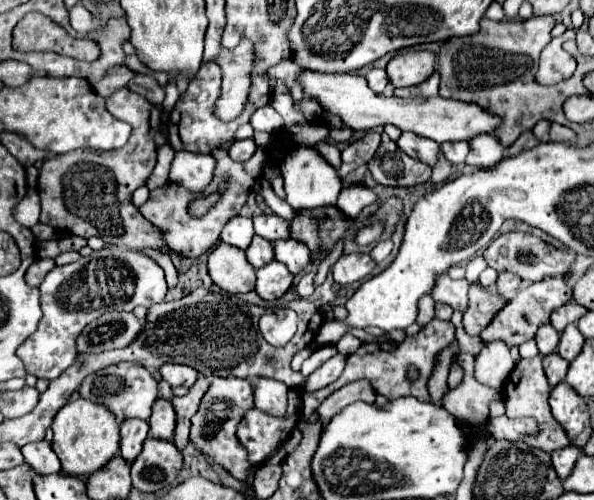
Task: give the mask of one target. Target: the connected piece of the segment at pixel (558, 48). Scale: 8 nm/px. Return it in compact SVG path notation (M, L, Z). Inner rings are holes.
M566 29L562 35L553 38L552 43L542 51L542 57L539 59L539 69L534 75L536 83L556 85L556 83L568 79L574 73L577 62L562 47L565 41L574 39L574 35L576 35L574 29Z

